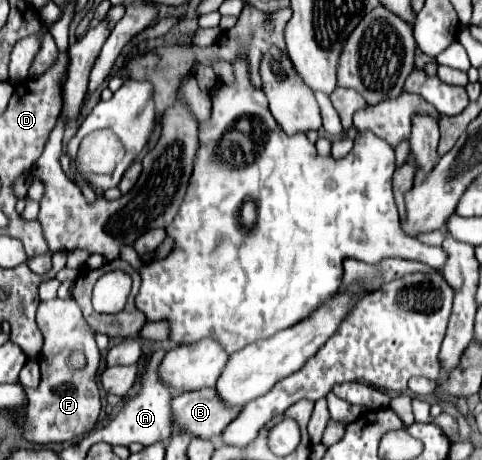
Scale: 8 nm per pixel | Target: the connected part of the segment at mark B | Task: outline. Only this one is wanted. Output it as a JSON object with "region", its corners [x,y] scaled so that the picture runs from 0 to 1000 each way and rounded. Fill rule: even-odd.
{"region":[[[442,843],[384,852],[355,870],[359,926],[388,935],[400,952],[442,952],[459,943],[479,913],[496,900],[459,878]]]}

